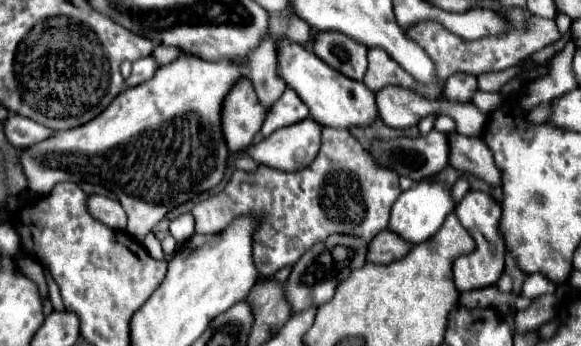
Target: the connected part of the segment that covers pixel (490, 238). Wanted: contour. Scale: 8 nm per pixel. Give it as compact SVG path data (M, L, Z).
M470 190L462 202L456 206L456 216L462 222L462 226L470 232L470 236L476 242L476 250L468 256L460 256L454 262L454 284L458 292L474 290L474 288L484 288L492 286L498 282L502 270L504 270L504 256L506 256L506 246L504 238L500 234L500 218L502 218L502 208L490 198L486 192L474 192Z

